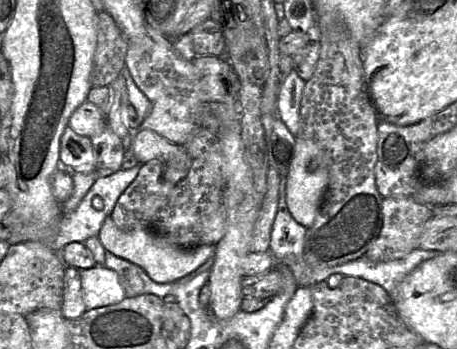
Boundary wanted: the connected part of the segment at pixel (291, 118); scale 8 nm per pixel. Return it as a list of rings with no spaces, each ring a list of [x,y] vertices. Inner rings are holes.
[[[293,69],[284,79],[278,97],[277,116],[295,138],[299,130],[300,103],[305,85],[306,82]]]

